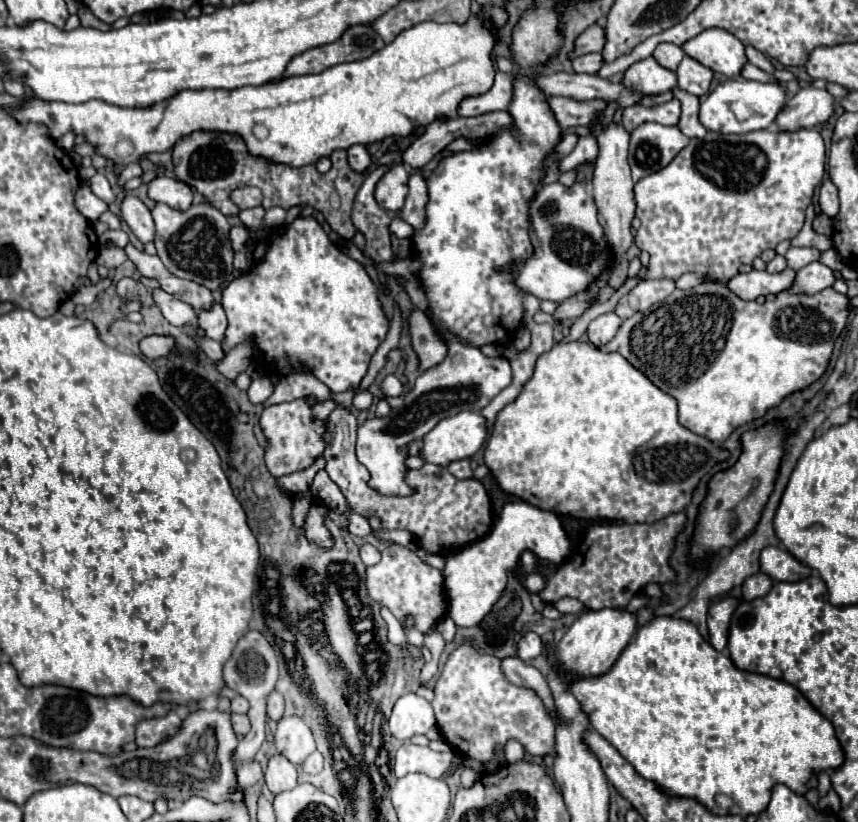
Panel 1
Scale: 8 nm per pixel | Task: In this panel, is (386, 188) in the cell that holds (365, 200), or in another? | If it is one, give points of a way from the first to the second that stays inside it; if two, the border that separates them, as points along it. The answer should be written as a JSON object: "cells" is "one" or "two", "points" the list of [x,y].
{"cells":"two","points":[[389,167],[389,170],[376,184],[374,198],[380,208],[389,211],[392,215]]}

